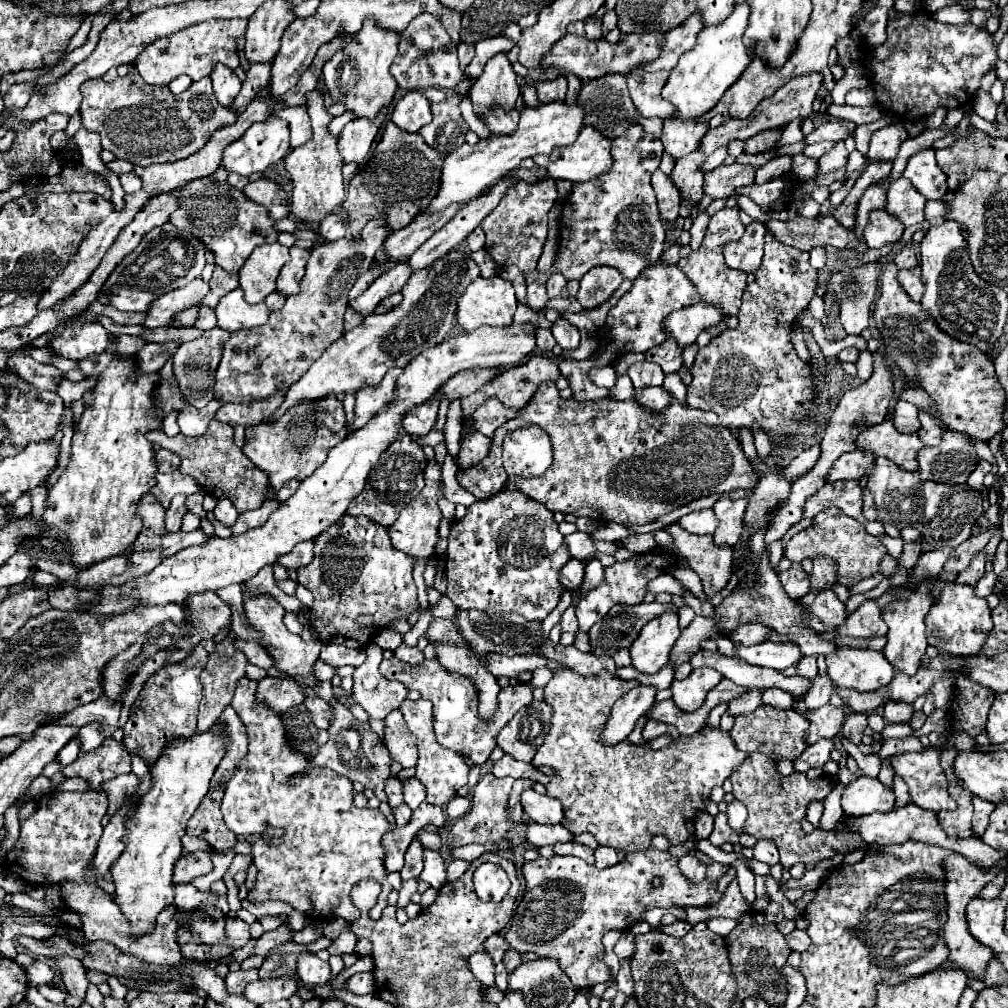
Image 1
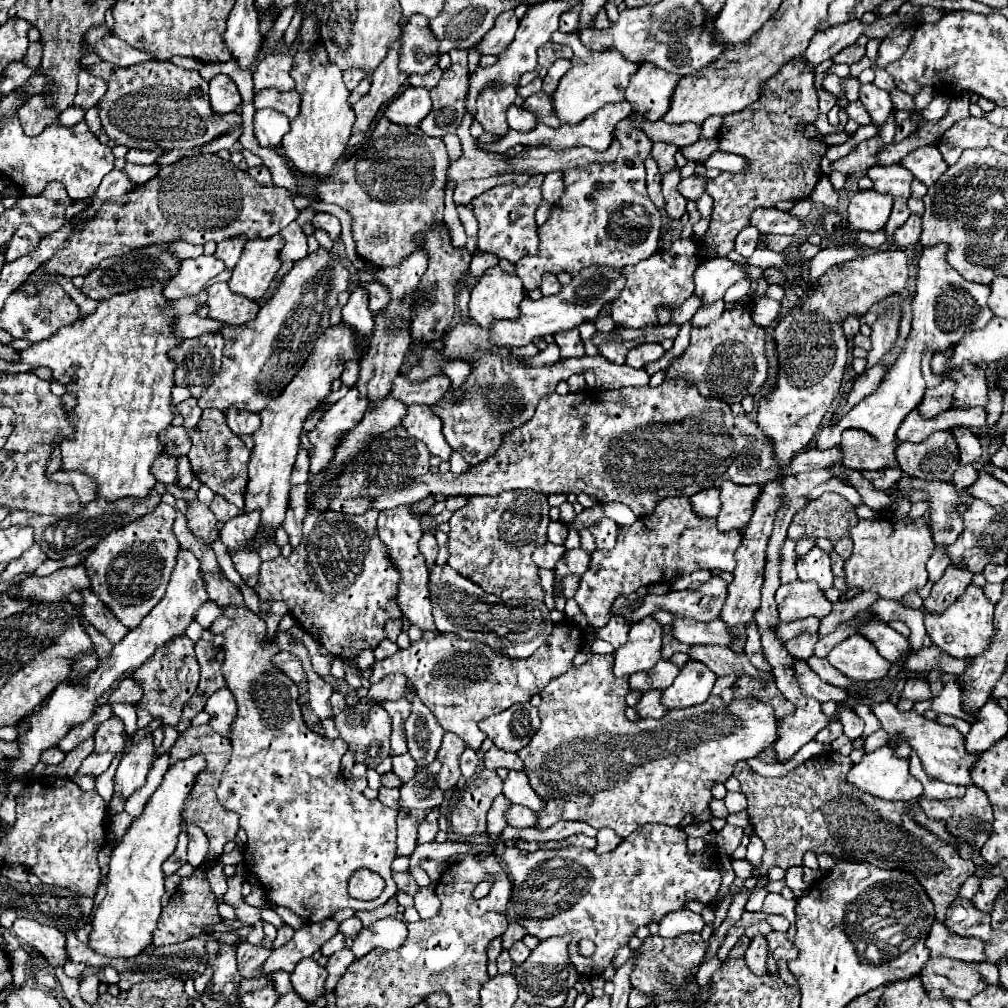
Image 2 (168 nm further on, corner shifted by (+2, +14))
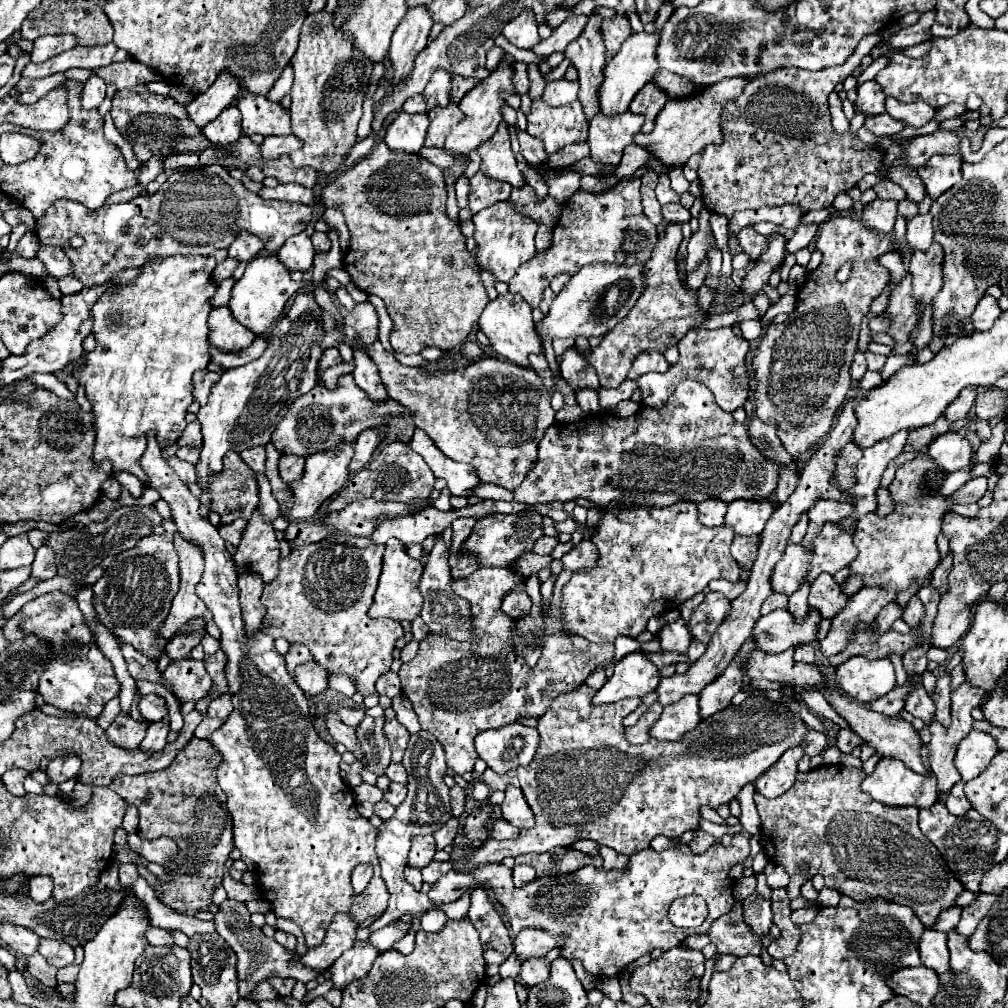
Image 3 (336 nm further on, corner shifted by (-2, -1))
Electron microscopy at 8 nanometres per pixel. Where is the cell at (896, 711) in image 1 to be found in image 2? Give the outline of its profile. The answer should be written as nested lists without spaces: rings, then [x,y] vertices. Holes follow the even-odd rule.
[[[912,677],[912,679],[908,679],[906,685],[904,685],[904,691],[902,691],[902,699],[910,699],[910,701],[934,699],[926,677]]]

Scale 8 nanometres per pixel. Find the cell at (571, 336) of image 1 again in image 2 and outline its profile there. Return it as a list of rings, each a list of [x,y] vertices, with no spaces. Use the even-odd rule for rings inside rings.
[[[578,329],[570,331],[560,331],[554,335],[556,345],[560,347],[560,357],[582,357],[584,355],[584,345],[578,335]]]

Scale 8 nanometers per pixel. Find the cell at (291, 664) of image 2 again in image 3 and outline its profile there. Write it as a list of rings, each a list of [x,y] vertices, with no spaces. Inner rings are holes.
[[[306,662],[306,664],[300,664],[296,670],[294,670],[294,680],[296,684],[302,688],[304,694],[322,694],[326,688],[328,688],[328,682],[326,682],[326,676],[328,672],[324,668],[318,666],[318,662]]]

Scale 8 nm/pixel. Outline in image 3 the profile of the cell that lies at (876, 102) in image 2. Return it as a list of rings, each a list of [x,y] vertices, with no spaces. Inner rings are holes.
[[[870,80],[864,82],[862,86],[858,86],[858,100],[856,100],[856,108],[864,114],[864,116],[878,116],[884,114],[884,98],[886,94],[882,92],[882,88]]]

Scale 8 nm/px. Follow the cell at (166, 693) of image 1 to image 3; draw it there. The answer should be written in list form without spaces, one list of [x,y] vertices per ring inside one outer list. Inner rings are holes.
[[[194,658],[170,662],[168,668],[162,672],[162,676],[180,704],[198,702],[212,688],[212,680],[204,670],[204,664]]]

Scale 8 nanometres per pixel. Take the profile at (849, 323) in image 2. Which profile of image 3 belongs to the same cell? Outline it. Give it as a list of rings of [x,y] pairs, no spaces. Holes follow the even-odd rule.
[[[858,350],[854,356],[854,362],[850,366],[850,374],[854,380],[860,380],[864,376],[864,372],[866,372],[866,358],[864,358],[864,352]]]

